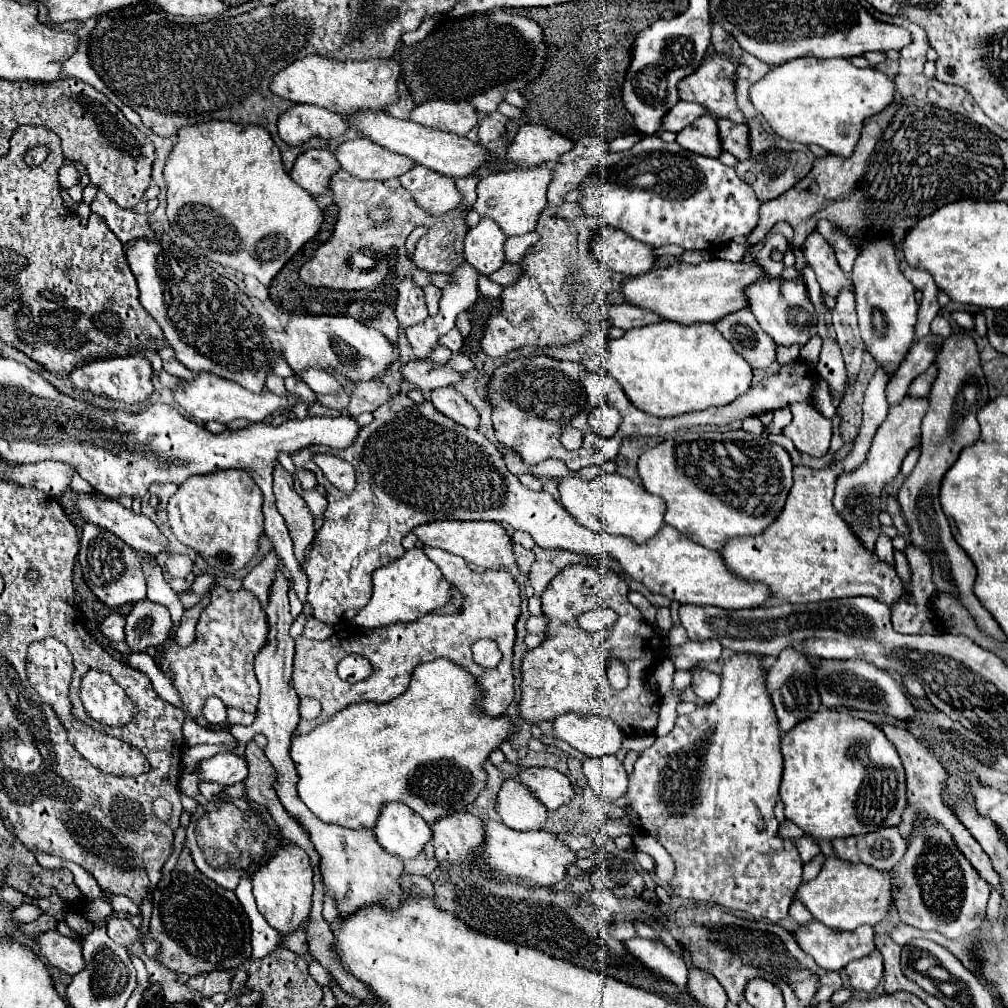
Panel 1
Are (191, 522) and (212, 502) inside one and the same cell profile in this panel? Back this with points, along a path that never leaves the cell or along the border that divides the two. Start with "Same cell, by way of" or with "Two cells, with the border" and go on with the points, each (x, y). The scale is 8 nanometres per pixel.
Same cell, by way of (199, 513)

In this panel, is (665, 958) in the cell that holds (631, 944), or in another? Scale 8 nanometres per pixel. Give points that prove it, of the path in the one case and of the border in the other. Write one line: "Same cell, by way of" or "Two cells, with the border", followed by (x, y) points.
Same cell, by way of (653, 959)

